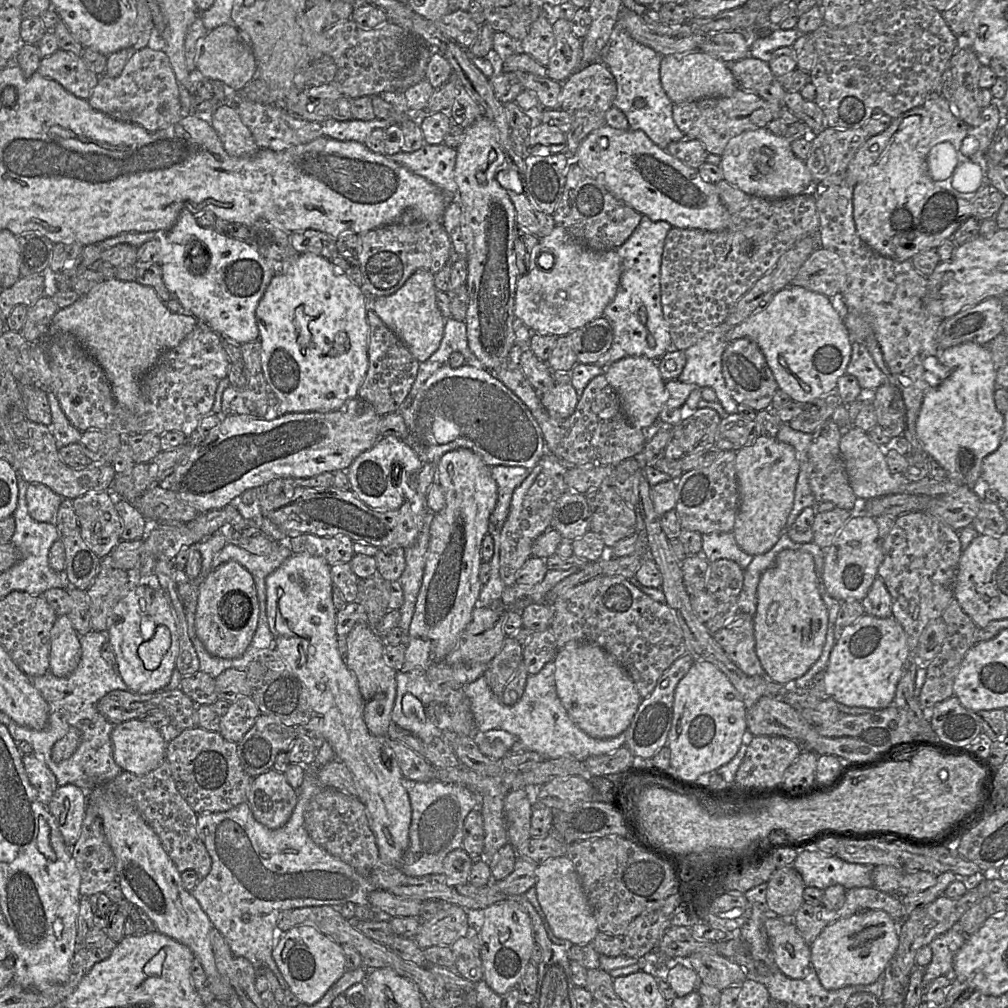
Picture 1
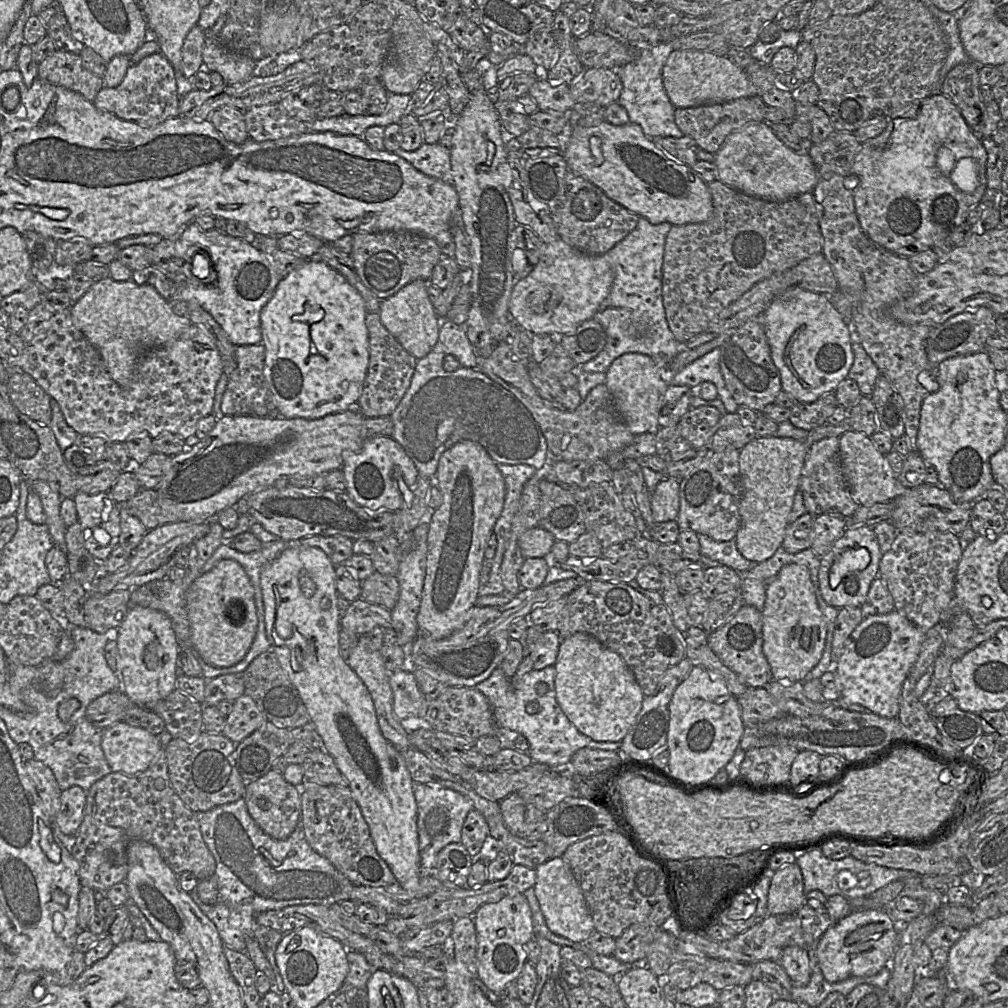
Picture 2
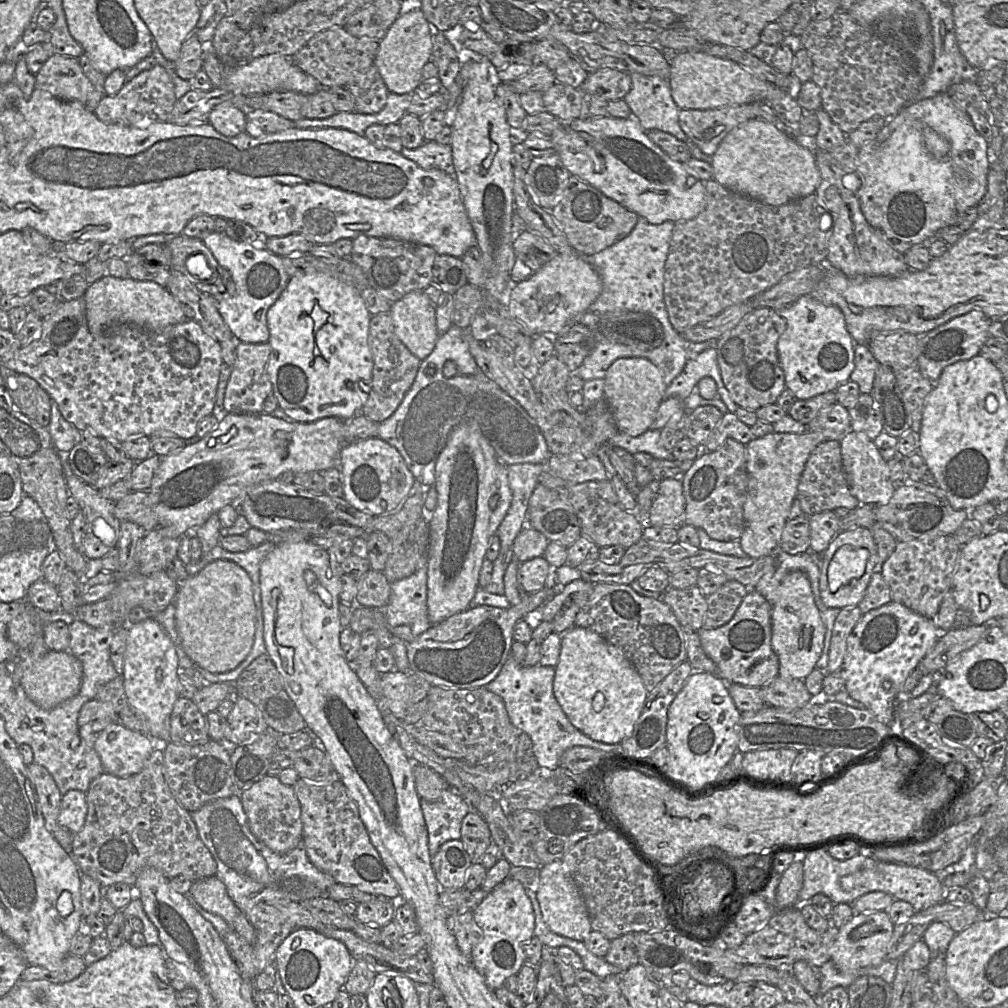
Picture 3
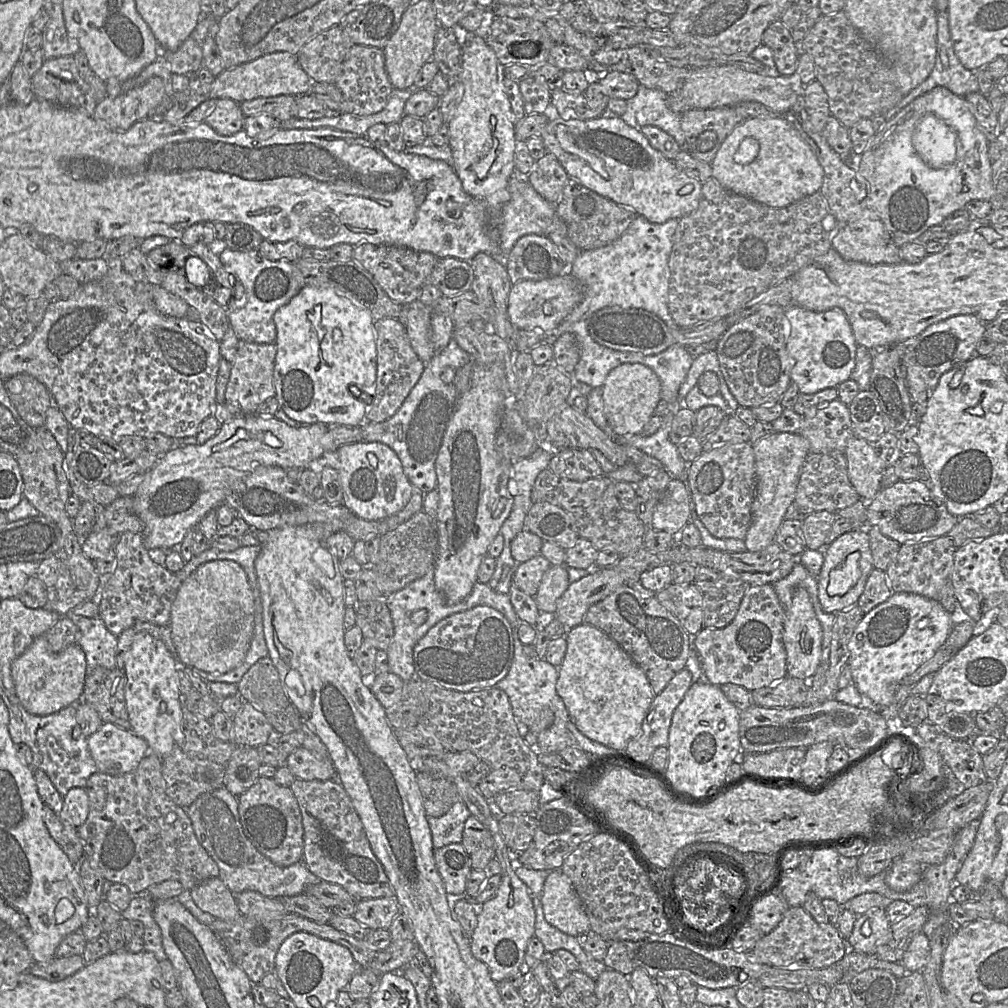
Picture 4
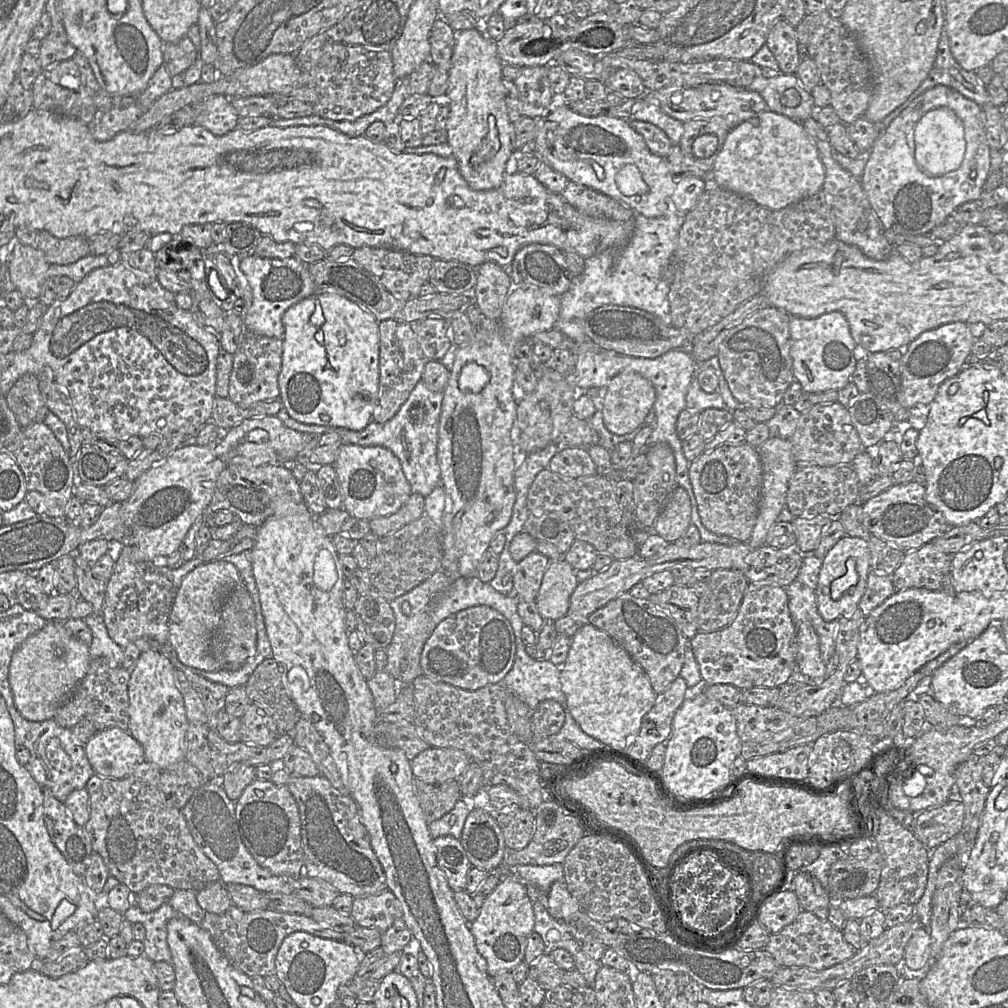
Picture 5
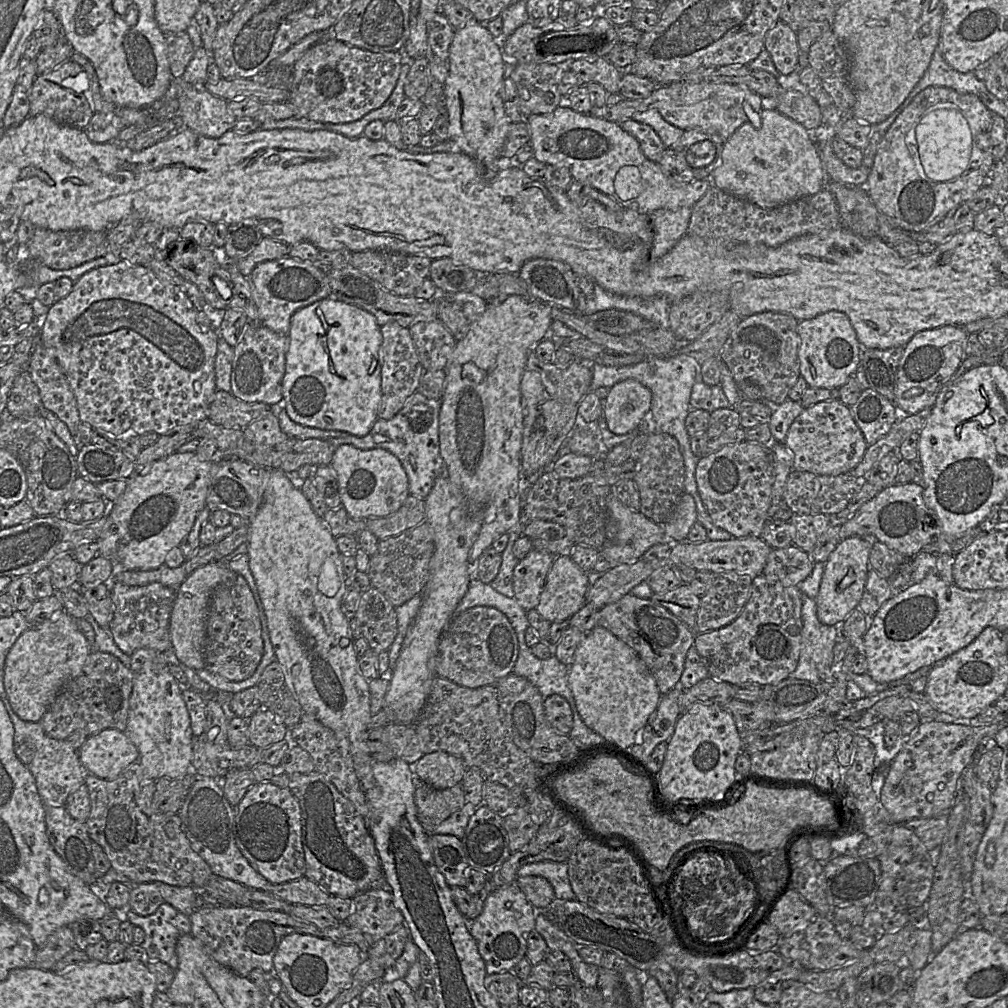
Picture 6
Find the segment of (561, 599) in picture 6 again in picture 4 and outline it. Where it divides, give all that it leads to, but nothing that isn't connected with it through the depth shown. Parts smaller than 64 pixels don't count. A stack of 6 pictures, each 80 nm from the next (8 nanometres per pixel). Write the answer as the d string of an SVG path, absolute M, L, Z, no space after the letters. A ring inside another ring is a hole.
M565 565L550 566L544 574L538 592L534 596L540 612L554 614L556 604L570 584Z

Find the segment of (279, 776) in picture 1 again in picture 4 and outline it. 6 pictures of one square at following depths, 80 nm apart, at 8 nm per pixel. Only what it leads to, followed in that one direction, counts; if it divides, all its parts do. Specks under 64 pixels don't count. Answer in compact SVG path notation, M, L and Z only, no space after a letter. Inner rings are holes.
M259 777L254 785L238 797L238 813L245 836L262 855L275 865L288 867L303 860L302 816L297 799L290 787L279 785L273 778Z

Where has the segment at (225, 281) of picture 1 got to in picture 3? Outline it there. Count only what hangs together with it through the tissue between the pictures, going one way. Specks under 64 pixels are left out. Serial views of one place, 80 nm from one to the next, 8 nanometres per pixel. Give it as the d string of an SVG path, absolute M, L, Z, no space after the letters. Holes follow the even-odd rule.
M211 232L202 239L205 246L211 251L219 266L227 270L235 284L234 295L226 290L222 295L213 296L217 300L217 308L233 336L243 343L266 343L269 340L269 329L266 314L287 286L290 276L284 270L282 257L274 255L266 249L257 249L251 244L238 242L229 238L226 233Z

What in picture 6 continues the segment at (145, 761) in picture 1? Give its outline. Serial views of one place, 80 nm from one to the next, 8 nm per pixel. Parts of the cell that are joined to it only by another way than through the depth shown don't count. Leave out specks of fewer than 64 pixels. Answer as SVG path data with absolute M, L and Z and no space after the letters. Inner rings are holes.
M107 728L87 738L79 749L79 759L89 774L105 780L114 780L129 765L139 760L139 752L125 732Z

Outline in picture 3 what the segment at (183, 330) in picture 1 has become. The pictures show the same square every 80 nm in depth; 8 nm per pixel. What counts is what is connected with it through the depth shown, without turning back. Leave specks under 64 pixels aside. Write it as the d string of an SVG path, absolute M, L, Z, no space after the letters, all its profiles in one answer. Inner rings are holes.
M105 275L88 286L83 299L88 329L93 336L102 334L110 326L121 324L136 324L148 330L162 330L187 320L182 311L182 303L167 288L151 281Z

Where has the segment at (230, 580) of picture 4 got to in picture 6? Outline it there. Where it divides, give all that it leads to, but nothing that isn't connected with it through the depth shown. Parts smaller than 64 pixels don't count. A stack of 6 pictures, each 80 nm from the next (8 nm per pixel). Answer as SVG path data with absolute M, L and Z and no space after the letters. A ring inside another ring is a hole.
M213 560L187 575L176 590L176 598L170 616L170 643L177 658L189 668L205 668L204 642L206 637L207 607L214 588L231 577L233 572L227 563Z

